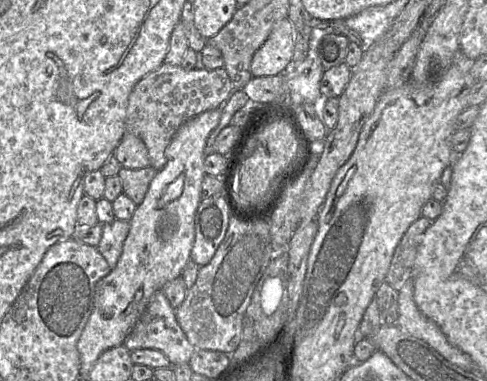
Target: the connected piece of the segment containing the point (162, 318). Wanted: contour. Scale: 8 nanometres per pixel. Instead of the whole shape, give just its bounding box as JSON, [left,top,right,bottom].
[123,290,195,365]

